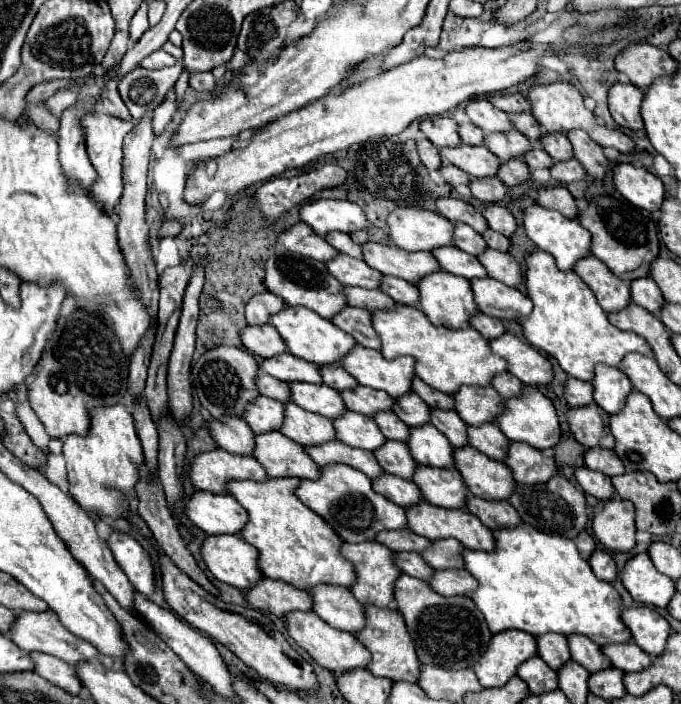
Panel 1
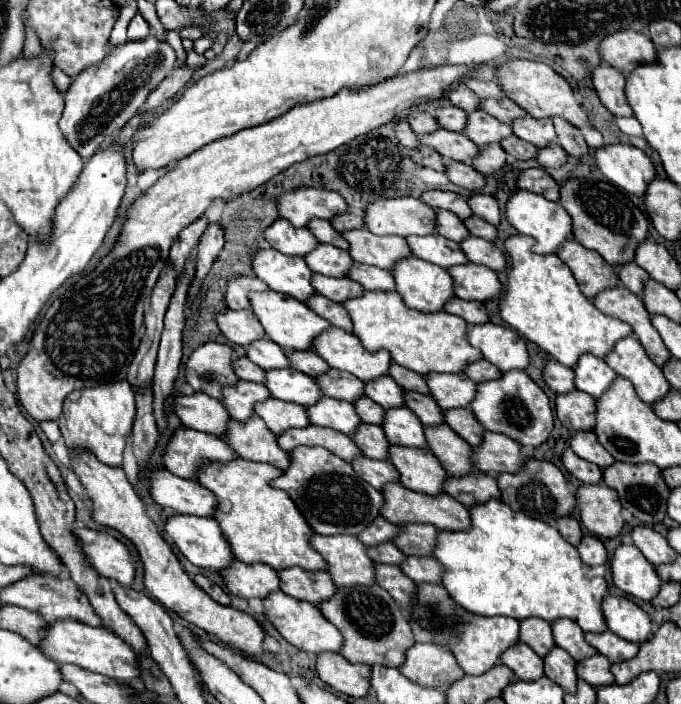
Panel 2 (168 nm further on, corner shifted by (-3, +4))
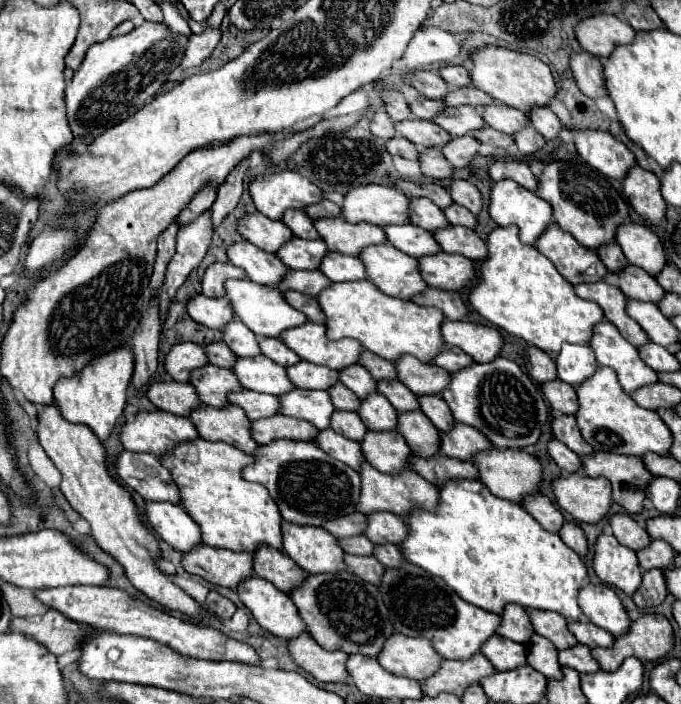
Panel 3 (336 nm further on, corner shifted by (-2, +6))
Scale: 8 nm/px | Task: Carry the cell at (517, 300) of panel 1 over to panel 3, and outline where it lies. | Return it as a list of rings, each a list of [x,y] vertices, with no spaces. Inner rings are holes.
[[[444,251],[418,259],[418,269],[430,287],[446,291],[460,291],[476,277],[476,269],[470,259]]]

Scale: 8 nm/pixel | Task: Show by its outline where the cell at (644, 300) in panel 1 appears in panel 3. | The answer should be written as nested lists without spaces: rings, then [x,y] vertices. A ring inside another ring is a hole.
[[[610,243],[610,245],[600,245],[596,249],[598,257],[602,257],[602,263],[608,267],[608,271],[620,271],[626,265],[626,257],[620,249],[618,243]]]

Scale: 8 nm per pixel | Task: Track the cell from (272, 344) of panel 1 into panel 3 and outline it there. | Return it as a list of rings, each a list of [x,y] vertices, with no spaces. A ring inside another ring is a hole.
[[[196,295],[196,297],[188,299],[186,311],[196,323],[202,323],[212,329],[222,329],[230,319],[234,319],[234,311],[226,297],[212,299],[212,297]]]

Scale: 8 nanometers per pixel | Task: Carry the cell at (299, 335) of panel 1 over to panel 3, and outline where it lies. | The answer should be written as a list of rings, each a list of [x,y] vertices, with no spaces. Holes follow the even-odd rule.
[[[230,279],[230,281],[226,281],[224,289],[226,289],[226,297],[230,299],[230,305],[234,309],[234,315],[256,337],[280,337],[282,331],[286,331],[290,327],[298,327],[306,321],[306,317],[302,313],[294,311],[294,307],[290,307],[286,303],[286,299],[282,297],[282,293],[276,287],[258,285],[258,283],[252,283],[248,279]]]

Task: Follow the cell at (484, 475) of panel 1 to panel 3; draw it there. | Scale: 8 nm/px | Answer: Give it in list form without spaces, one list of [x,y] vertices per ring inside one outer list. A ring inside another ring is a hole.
[[[420,411],[410,413],[398,413],[398,425],[396,431],[402,433],[404,441],[410,445],[410,451],[420,457],[432,457],[438,453],[440,433],[438,429],[428,421],[428,417]]]

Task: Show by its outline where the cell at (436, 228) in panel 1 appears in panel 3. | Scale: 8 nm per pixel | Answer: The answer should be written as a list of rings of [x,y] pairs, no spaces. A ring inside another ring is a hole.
[[[356,185],[342,203],[342,217],[348,223],[366,221],[378,227],[404,225],[408,219],[408,197],[386,185]]]

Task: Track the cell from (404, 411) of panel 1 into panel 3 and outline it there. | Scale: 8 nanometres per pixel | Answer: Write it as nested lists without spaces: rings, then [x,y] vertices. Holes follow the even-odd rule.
[[[358,363],[348,365],[346,369],[342,369],[338,373],[340,373],[340,383],[344,383],[350,391],[354,391],[360,399],[366,397],[368,393],[376,391],[374,377],[362,365],[358,365]]]

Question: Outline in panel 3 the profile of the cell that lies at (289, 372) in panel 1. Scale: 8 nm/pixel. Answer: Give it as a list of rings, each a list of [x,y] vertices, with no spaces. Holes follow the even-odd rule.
[[[234,319],[234,321],[224,325],[222,337],[224,337],[224,343],[238,357],[254,357],[254,355],[260,353],[256,335],[250,329],[246,329],[246,325],[242,325],[242,321],[238,321],[238,319]]]

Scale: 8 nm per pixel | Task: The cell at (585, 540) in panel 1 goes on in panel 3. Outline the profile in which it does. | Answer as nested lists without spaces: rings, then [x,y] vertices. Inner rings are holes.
[[[532,493],[532,495],[526,495],[522,499],[522,507],[534,515],[534,519],[550,533],[558,533],[558,529],[562,527],[564,523],[564,517],[562,513],[558,511],[558,507],[544,495],[540,493]]]

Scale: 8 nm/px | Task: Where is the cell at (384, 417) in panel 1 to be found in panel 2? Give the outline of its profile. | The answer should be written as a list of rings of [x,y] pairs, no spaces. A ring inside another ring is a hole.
[[[361,397],[361,399],[355,403],[355,409],[357,409],[359,417],[363,419],[363,423],[383,425],[383,419],[385,419],[385,409],[383,409],[383,407],[379,407],[373,399]]]

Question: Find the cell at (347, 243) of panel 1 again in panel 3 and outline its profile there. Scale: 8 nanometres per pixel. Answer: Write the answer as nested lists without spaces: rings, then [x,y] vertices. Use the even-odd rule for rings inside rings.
[[[288,209],[282,217],[282,223],[296,235],[296,237],[302,237],[302,239],[320,239],[314,225],[312,225],[312,219],[300,211],[300,209]]]

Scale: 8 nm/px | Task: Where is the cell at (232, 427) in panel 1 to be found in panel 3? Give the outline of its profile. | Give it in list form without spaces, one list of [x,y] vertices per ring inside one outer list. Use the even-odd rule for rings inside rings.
[[[176,381],[150,383],[146,397],[158,409],[174,415],[182,415],[182,417],[190,415],[190,411],[200,405],[200,399],[194,387],[190,387],[188,383],[176,383]]]

